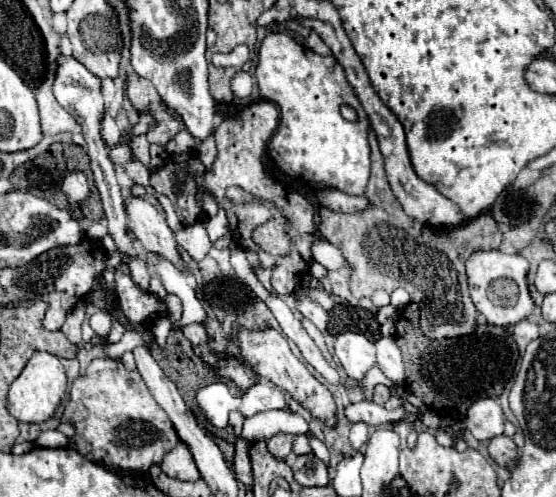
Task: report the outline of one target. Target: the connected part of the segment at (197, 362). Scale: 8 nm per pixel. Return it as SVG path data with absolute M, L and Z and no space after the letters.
M171 331L163 349L153 343L151 355L155 357L155 361L159 361L159 367L167 373L167 377L177 385L181 397L187 401L195 417L199 421L205 419L195 401L195 395L201 387L217 381L217 377L203 365L201 357L195 355L191 343L181 337L181 331Z

